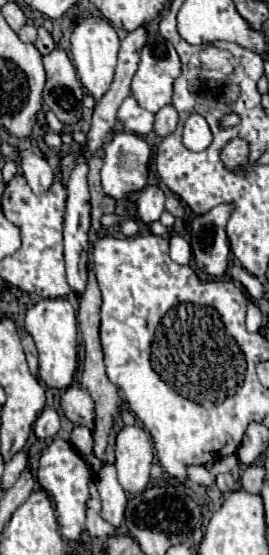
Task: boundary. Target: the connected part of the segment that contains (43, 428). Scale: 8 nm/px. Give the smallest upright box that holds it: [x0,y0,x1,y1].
[33,408,61,438]

